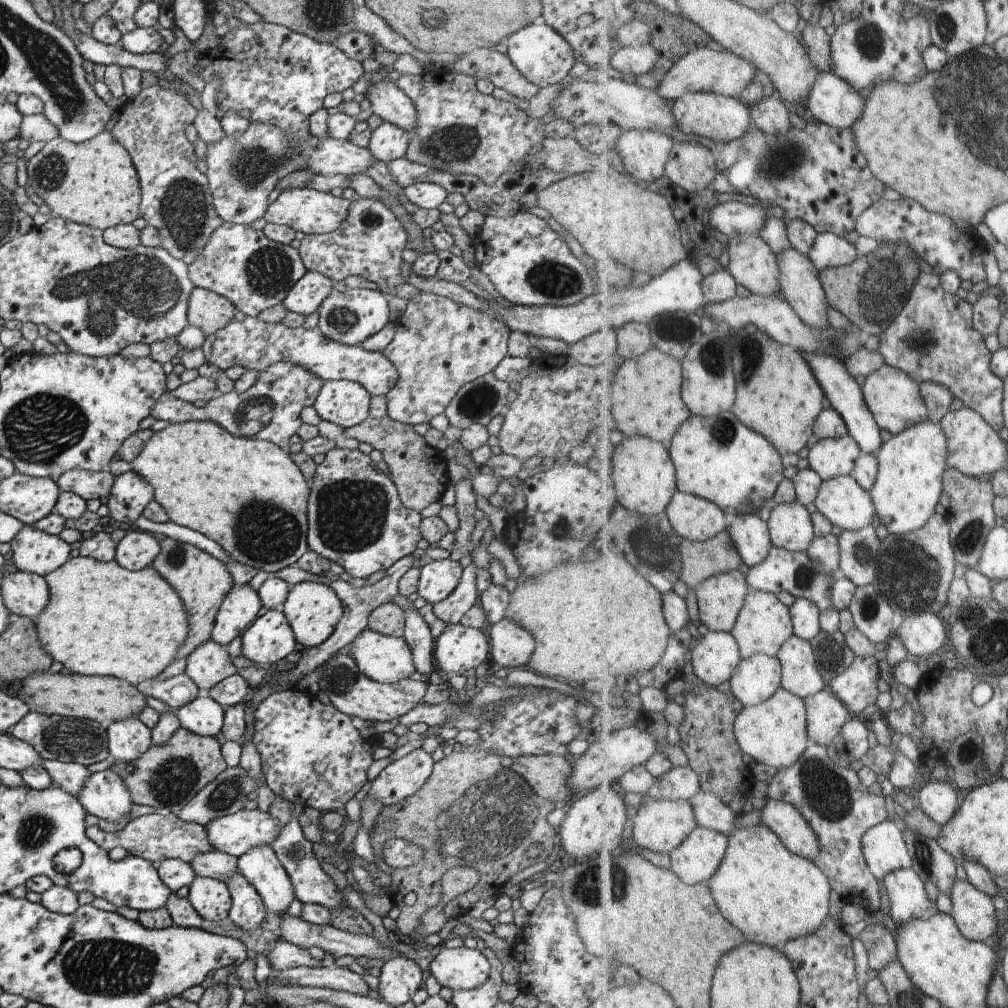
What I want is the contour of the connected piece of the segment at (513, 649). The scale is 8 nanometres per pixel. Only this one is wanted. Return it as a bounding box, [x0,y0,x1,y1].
[486,620,535,670]

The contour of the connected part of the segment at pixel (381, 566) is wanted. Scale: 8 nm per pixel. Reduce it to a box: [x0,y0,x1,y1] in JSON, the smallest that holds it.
[307,447,423,583]

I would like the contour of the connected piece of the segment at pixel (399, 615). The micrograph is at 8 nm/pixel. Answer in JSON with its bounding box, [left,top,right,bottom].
[367,601,405,637]

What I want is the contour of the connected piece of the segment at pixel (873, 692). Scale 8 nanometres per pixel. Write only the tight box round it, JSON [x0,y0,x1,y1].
[829,656,882,717]

